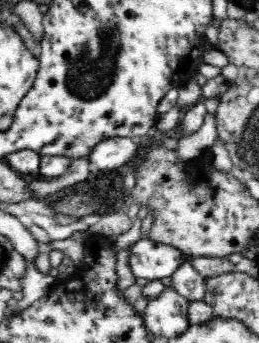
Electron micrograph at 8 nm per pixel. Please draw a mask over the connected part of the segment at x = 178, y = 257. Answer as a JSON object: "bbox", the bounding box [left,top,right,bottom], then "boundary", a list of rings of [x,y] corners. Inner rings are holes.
{"bbox":[129,239,190,280],"boundary":[[[140,239],[130,247],[129,265],[135,277],[160,280],[172,277],[185,260],[190,260],[180,249],[167,244],[158,244],[149,239]]]}

